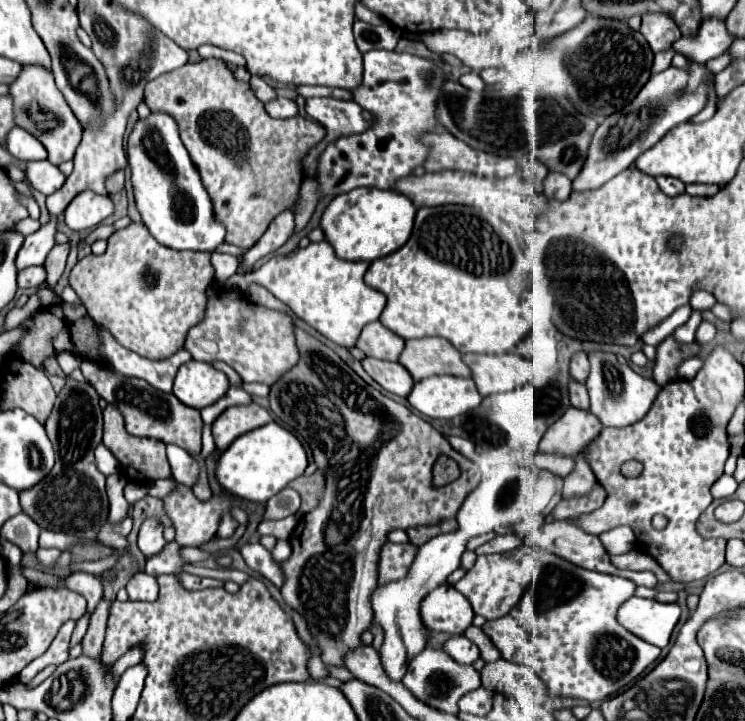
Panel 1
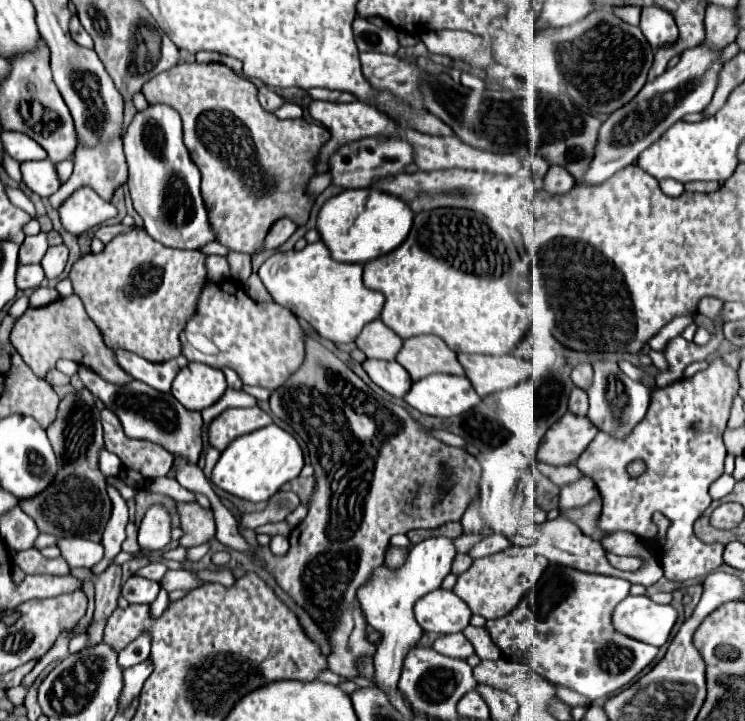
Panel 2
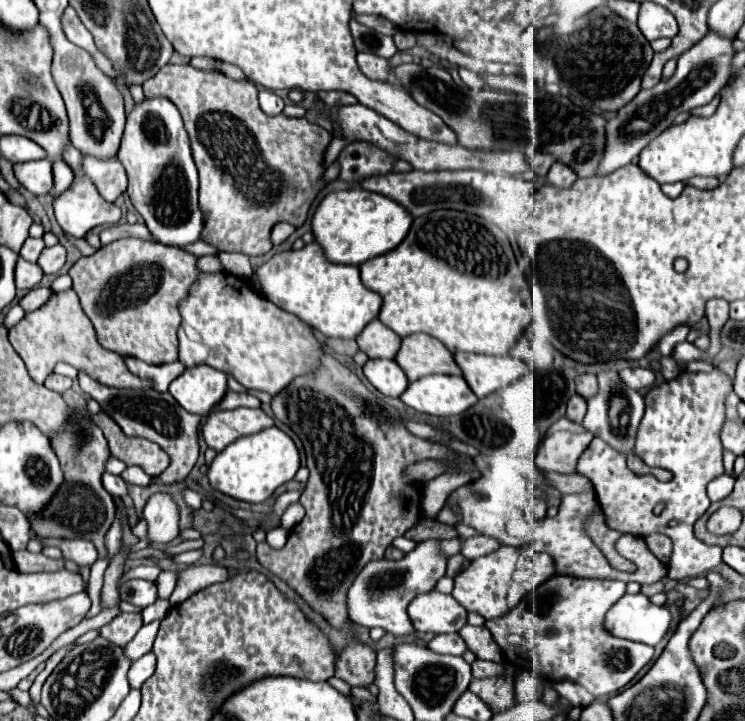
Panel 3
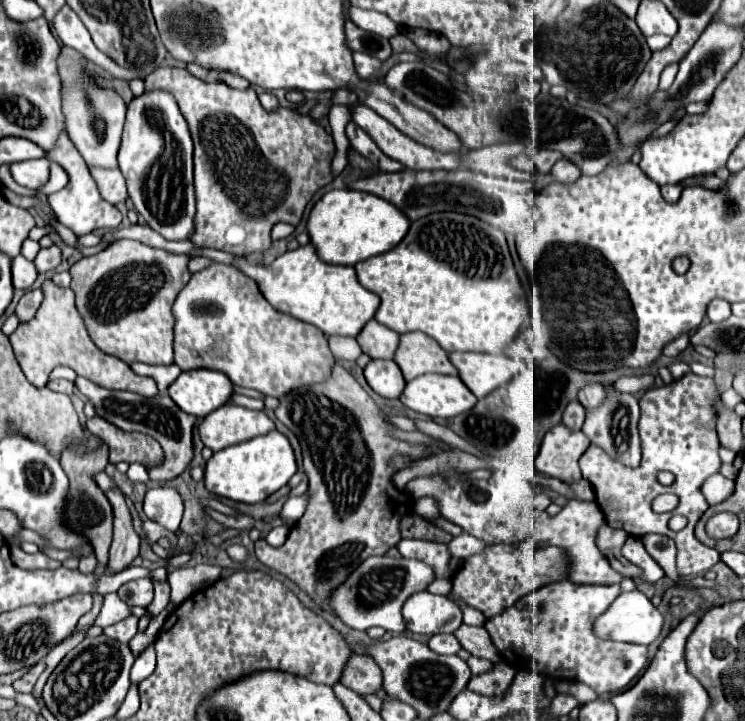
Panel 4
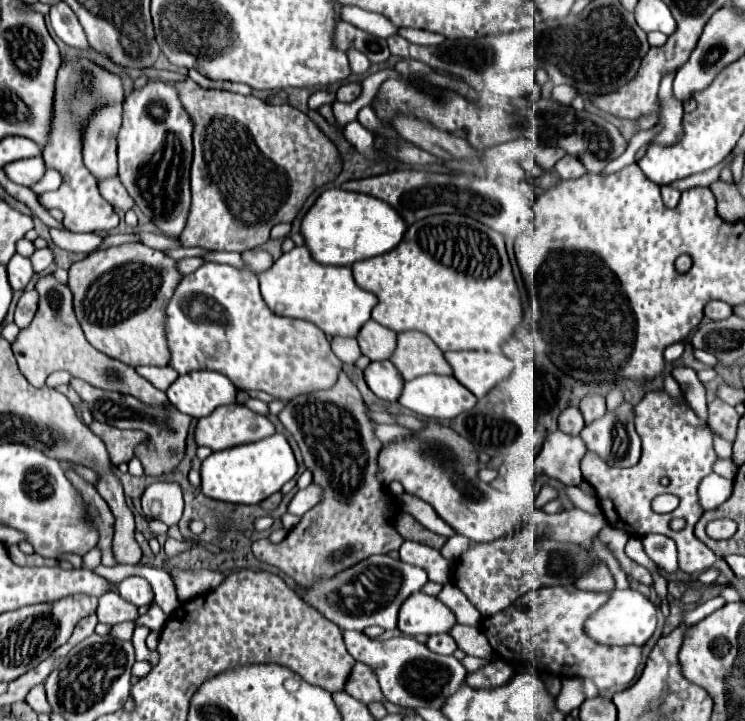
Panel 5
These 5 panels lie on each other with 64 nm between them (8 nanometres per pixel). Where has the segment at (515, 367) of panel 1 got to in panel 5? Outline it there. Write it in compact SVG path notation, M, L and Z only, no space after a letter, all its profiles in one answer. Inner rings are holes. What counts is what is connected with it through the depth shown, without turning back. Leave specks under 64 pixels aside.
M486 350L468 352L444 352L446 362L452 366L454 378L466 386L476 398L486 396L500 380L504 380L514 364L504 354L494 354Z

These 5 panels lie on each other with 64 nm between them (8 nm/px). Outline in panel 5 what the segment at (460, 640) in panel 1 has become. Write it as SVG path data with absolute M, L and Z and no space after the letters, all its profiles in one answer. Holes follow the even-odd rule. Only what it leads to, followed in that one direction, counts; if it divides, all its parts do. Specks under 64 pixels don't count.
M434 634L428 638L426 646L436 654L452 654L456 650L456 642L450 634Z

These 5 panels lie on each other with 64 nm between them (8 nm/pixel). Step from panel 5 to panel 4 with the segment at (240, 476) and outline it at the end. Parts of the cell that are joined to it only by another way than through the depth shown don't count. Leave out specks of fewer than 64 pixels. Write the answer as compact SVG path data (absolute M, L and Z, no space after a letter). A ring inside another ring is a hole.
M278 430L268 432L266 436L258 436L246 440L236 446L228 446L220 452L214 452L210 460L206 460L204 468L204 486L208 492L230 498L234 502L258 504L264 502L270 494L280 490L288 480L296 474L296 458L294 450L284 434Z

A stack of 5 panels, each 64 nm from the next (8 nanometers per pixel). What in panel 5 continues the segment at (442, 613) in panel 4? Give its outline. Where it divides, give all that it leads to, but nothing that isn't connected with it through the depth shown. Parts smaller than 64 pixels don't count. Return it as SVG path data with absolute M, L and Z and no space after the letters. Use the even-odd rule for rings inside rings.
M414 592L400 608L398 630L408 636L440 634L448 632L456 624L450 608L446 608L436 596Z

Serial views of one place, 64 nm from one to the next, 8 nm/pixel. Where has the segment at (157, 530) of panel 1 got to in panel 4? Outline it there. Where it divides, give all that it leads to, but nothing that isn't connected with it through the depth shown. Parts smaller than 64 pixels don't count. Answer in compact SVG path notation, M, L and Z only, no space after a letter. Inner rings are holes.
M156 486L150 488L144 496L144 514L168 528L170 532L178 530L178 524L182 520L182 498L176 488L170 486Z

